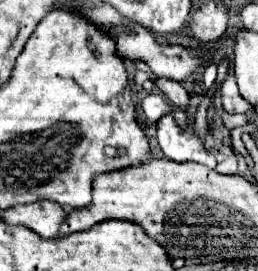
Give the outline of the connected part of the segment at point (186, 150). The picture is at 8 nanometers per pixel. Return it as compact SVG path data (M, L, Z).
M172 111L162 115L156 121L156 139L158 145L162 147L164 155L172 161L194 161L194 163L202 163L210 169L216 167L216 159L212 153L206 153L202 141L188 133L186 129L182 129L176 121Z

